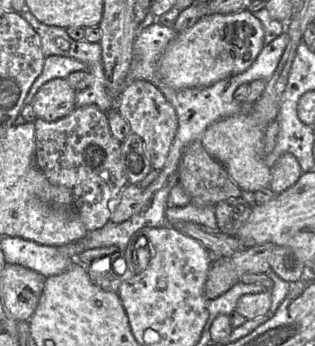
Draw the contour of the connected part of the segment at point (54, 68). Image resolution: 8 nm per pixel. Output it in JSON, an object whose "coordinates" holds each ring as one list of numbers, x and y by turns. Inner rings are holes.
{"coordinates":[[55,55,46,57,43,70,31,86,24,105,30,104,38,90,48,81,55,78,66,79,73,72,85,70,86,65,77,59]]}

